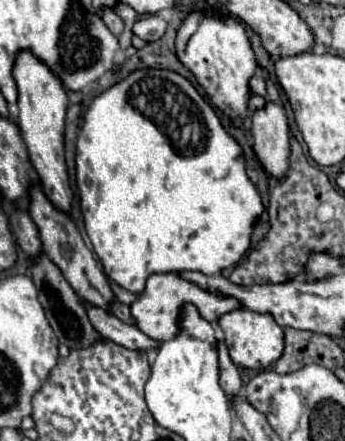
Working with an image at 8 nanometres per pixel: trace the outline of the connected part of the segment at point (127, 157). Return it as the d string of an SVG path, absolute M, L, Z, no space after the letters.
M164 69L134 71L124 81L112 85L108 91L98 95L90 103L90 107L84 115L82 135L78 137L78 143L76 143L75 168L84 225L86 225L86 233L92 241L94 253L98 255L106 277L132 293L142 293L142 287L146 287L146 279L152 273L200 271L204 275L214 275L214 273L220 273L222 269L238 263L250 247L250 233L252 233L252 225L256 219L254 215L260 215L264 211L262 199L260 199L256 187L246 177L246 163L244 163L240 145L226 133L216 111L200 97L200 93L192 87L192 83L174 71L164 71Z

